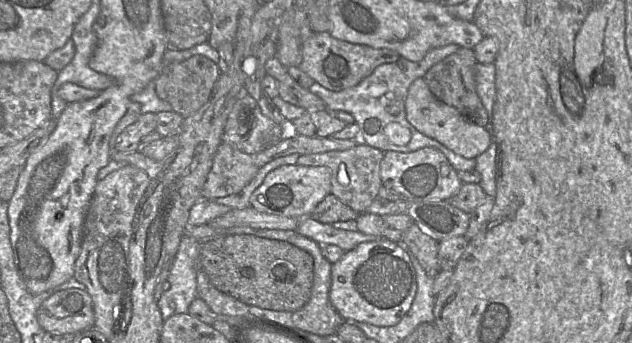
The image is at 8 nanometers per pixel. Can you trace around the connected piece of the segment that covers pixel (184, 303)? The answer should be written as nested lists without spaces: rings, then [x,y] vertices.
[[[186,233],[178,246],[177,252],[172,260],[168,275],[170,287],[164,291],[157,300],[157,305],[162,314],[163,320],[168,319],[174,314],[188,313],[192,301],[197,297],[197,271],[199,267],[200,241]]]

